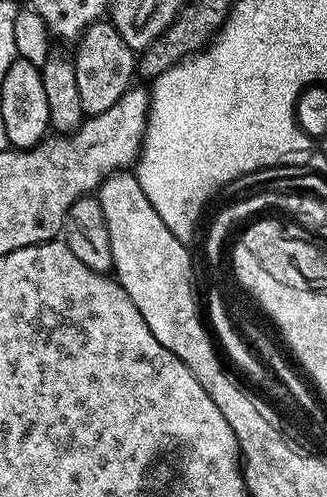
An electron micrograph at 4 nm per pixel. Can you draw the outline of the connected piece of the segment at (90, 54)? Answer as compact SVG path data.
M105 19L97 20L84 29L76 41L76 47L78 49L72 53L72 61L76 87L80 92L80 106L87 117L92 117L108 110L108 106L116 103L131 88L133 80L130 79L136 76L136 54L128 42L120 38L113 24Z

